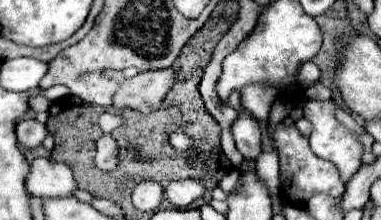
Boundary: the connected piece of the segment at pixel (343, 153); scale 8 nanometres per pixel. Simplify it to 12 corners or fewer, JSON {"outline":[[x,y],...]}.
{"outline":[[308,101],[310,147],[348,183],[362,147],[336,119],[334,101]]}

